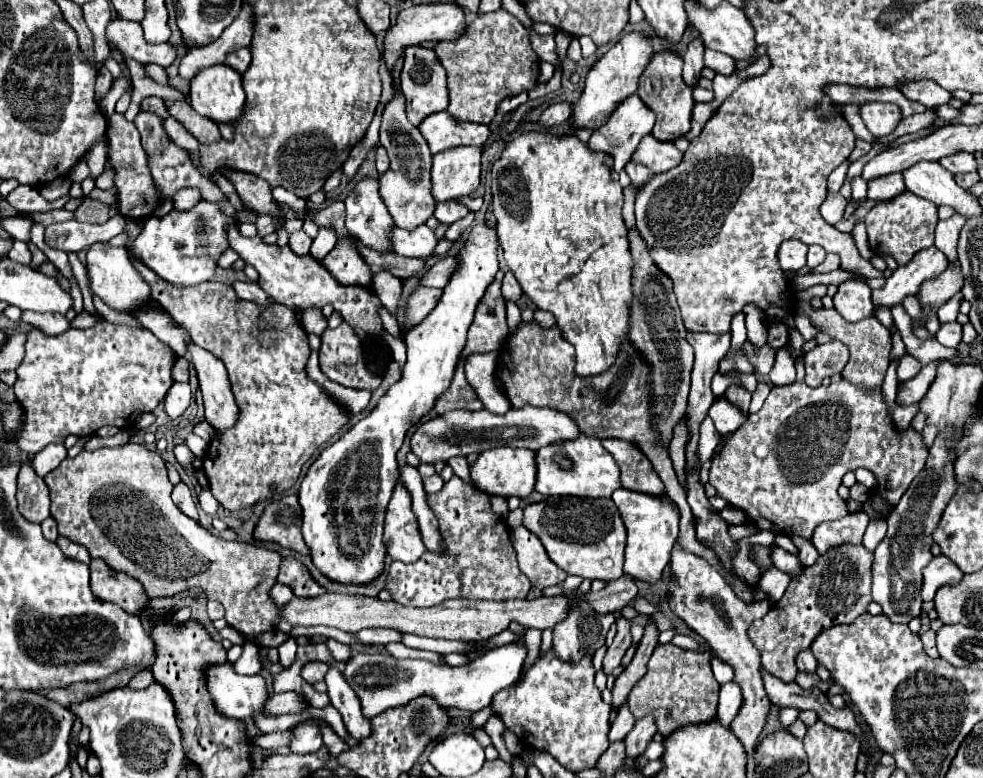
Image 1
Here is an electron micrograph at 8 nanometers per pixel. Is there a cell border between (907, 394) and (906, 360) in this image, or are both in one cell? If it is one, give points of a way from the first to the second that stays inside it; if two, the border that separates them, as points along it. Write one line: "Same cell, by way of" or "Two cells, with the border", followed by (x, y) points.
Two cells, with the border (899, 383), (904, 383), (904, 381), (908, 381), (908, 379), (916, 377), (916, 375), (918, 375), (918, 373), (920, 373), (920, 371), (923, 368)

